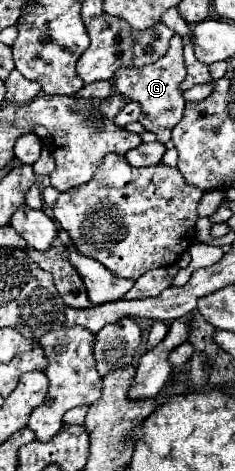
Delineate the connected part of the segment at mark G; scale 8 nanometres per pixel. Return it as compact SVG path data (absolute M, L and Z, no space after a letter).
M175 35L171 39L169 51L151 65L145 67L129 67L129 69L117 69L117 73L113 75L111 83L117 95L129 99L129 101L137 101L141 105L141 117L139 123L145 127L145 131L151 131L157 135L157 141L167 143L171 139L171 129L179 123L179 119L183 117L183 109L185 109L185 97L183 91L179 89L179 85L185 79L185 63L183 63L183 37Z

